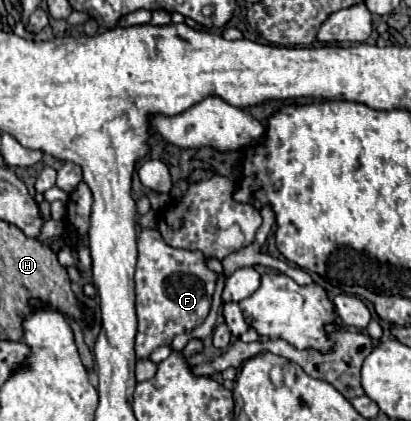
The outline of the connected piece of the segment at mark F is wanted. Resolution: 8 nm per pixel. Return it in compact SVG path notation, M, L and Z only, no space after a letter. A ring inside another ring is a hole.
M148 228L138 234L138 264L136 264L135 309L138 319L136 360L148 358L156 348L170 346L172 338L190 332L202 324L212 306L212 294L218 274L206 266L200 252L178 250L164 244L158 230Z

